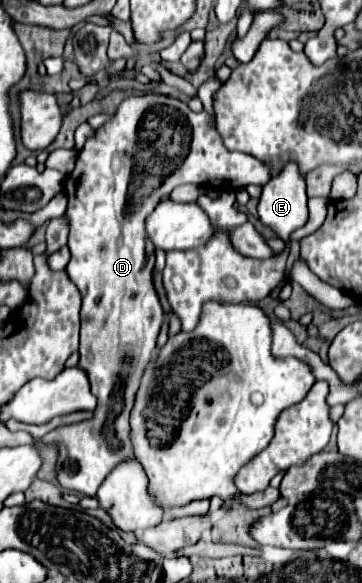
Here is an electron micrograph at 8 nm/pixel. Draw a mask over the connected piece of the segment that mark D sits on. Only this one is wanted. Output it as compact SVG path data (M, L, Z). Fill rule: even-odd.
M160 93L146 95L130 95L126 97L116 113L106 121L100 129L96 129L84 143L78 153L78 161L72 173L66 175L66 197L68 209L66 217L70 219L70 263L66 267L72 283L82 291L82 311L80 311L80 363L90 379L92 393L98 399L98 407L94 411L94 419L74 423L68 427L58 427L50 431L42 443L58 443L60 459L58 459L58 483L64 489L76 491L80 495L94 497L98 487L104 483L110 471L128 459L134 457L134 445L130 445L130 411L134 407L134 395L138 393L144 369L148 367L156 339L160 335L160 327L164 323L164 309L158 301L152 269L154 255L146 257L144 241L144 219L154 211L154 207L172 193L174 187L184 183L196 183L202 187L216 187L220 191L232 189L238 191L246 185L264 185L270 181L270 169L248 153L228 151L222 143L222 137L216 129L214 113L194 113L188 103Z

